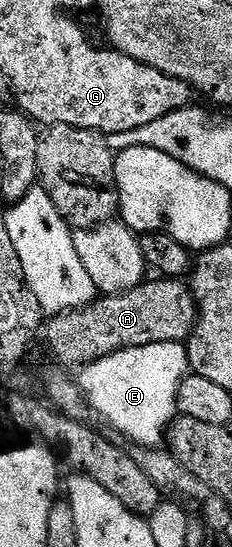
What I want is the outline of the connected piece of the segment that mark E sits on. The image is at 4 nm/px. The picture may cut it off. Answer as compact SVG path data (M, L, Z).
M177 341L132 347L93 361L81 373L82 391L86 394L87 406L92 407L93 412L95 409L116 432L123 433L130 443L158 447L163 444L164 434L178 413L178 384L188 373L188 349L185 344Z

